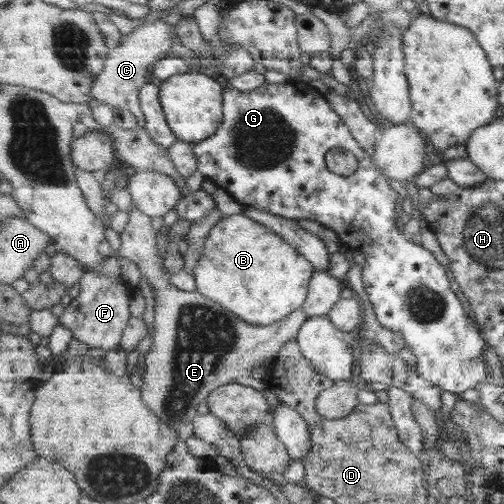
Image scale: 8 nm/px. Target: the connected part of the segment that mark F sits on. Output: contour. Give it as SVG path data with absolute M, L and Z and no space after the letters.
M84 270L79 285L78 296L65 308L60 320L73 332L74 338L90 348L101 348L104 351L120 349L125 329L132 318L127 301L132 289L123 280L117 282L115 278L93 270Z

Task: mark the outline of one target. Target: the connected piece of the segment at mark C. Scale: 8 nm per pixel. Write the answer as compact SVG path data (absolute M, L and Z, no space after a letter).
M159 19L146 22L124 36L121 46L110 49L104 71L96 77L90 88L90 98L93 102L107 104L113 108L128 109L135 114L138 127L147 127L146 117L140 104L140 91L149 80L149 68L157 61L172 59L172 36L177 36L177 26L167 24Z

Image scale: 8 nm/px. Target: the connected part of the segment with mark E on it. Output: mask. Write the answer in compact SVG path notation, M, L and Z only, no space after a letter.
M134 204L127 214L129 221L121 233L121 245L115 250L115 256L117 259L126 258L137 265L142 276L153 289L156 299L152 346L146 353L144 375L139 380L142 398L153 414L177 427L185 421L193 422L197 416L197 406L206 400L211 392L225 384L233 383L237 378L251 376L259 364L277 357L285 344L298 338L308 316L302 307L276 323L267 326L251 324L197 290L189 292L177 288L171 282L169 273L165 271L165 258L162 250L157 246L158 230L153 228L153 218L136 208Z

